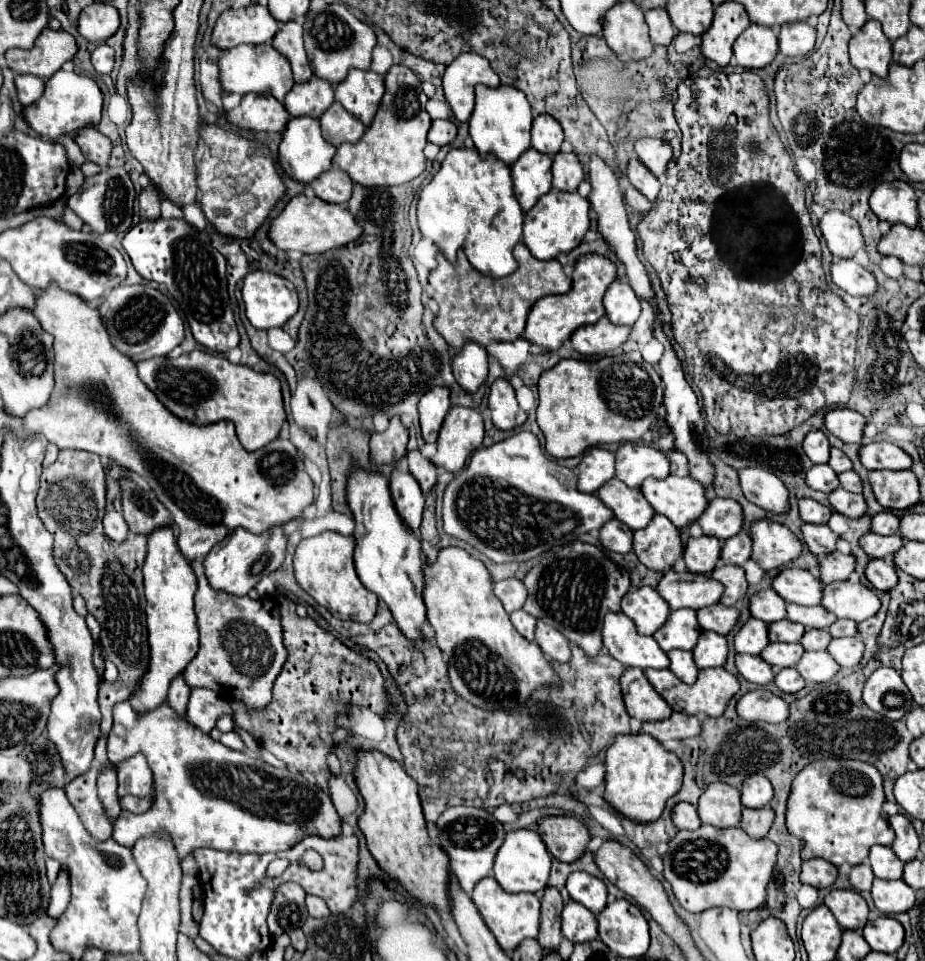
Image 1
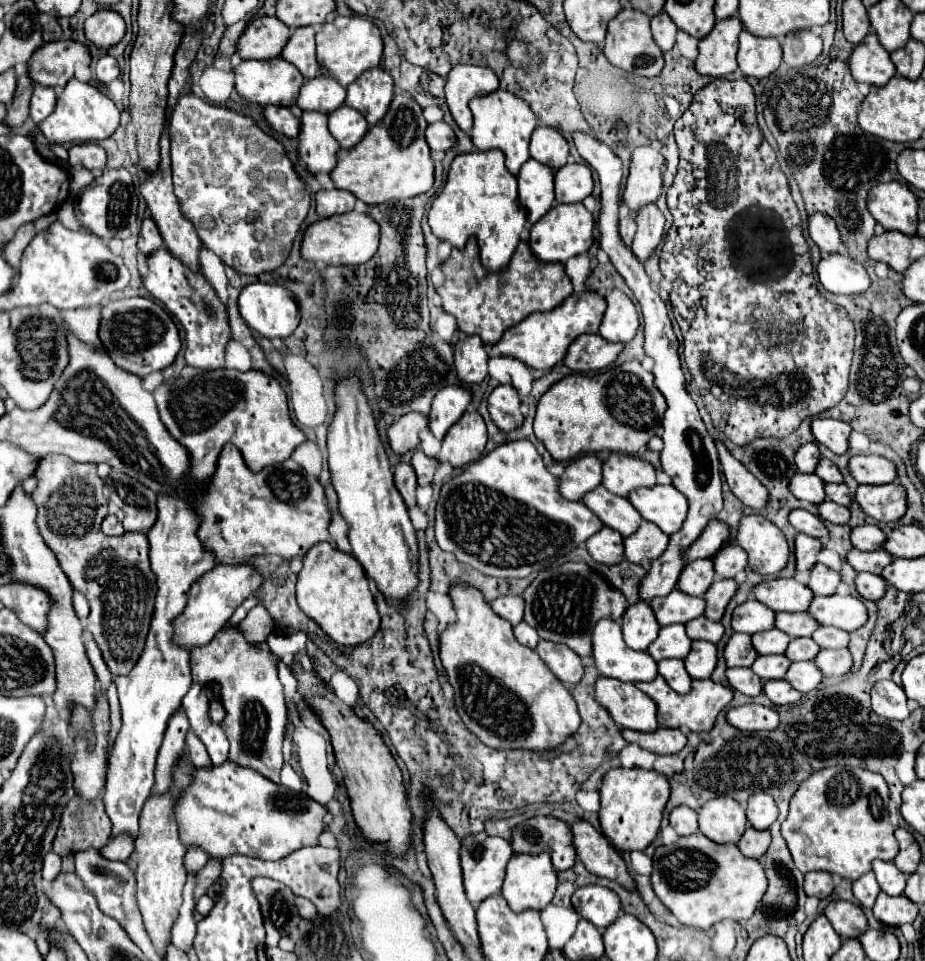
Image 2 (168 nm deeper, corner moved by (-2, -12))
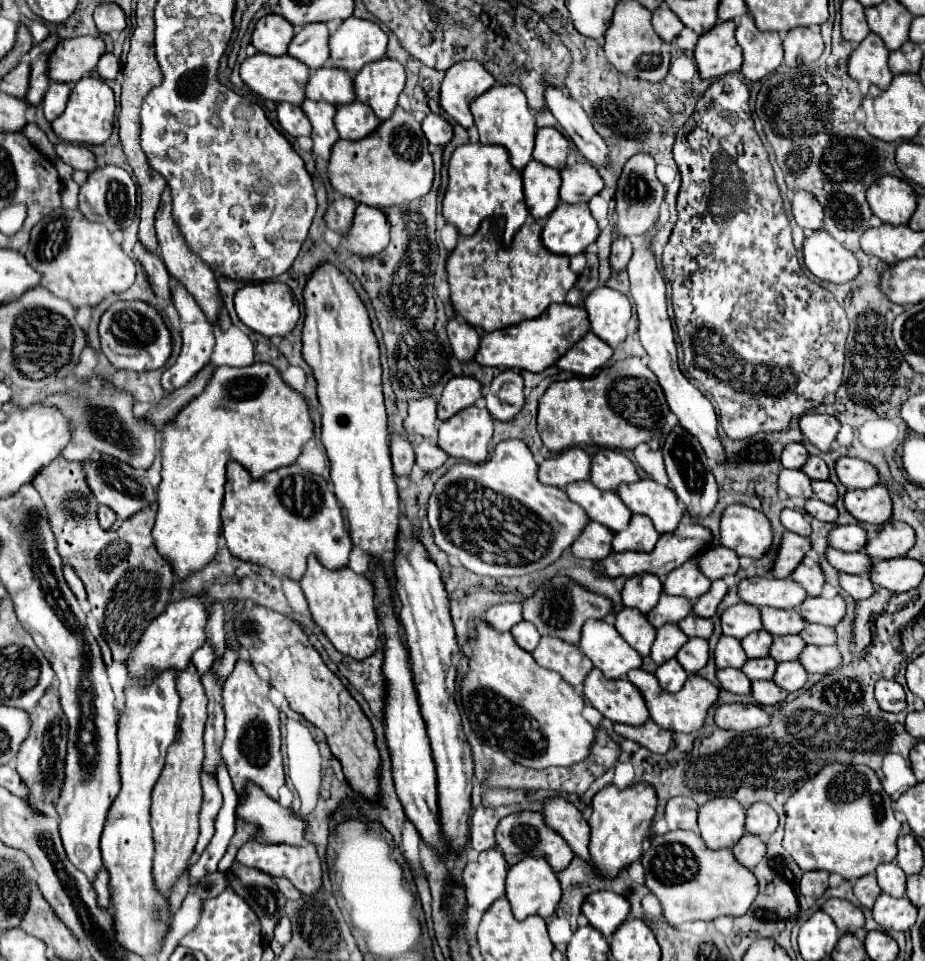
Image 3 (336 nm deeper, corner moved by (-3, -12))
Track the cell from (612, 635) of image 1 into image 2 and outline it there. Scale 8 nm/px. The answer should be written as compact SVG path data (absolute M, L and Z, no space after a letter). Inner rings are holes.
M599 620L593 630L593 658L599 672L621 682L649 682L657 674L657 662L647 652L631 650L615 620Z

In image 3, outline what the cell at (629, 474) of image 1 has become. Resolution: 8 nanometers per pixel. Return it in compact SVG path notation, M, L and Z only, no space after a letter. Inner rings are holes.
M600 450L592 458L590 480L600 490L618 490L620 484L632 484L640 480L638 468L618 450Z

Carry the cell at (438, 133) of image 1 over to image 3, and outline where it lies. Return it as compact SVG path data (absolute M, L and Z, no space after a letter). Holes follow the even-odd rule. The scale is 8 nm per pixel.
M428 114L422 122L422 130L430 144L446 146L452 140L452 126L438 114Z

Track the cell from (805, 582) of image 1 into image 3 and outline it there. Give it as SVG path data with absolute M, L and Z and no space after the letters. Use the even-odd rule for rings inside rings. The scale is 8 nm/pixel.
M744 578L738 584L738 596L752 606L770 608L798 608L806 600L806 592L794 580L778 578Z

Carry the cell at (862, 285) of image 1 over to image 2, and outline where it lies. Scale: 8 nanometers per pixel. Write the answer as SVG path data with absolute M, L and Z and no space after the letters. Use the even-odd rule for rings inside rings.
M841 252L821 254L817 274L819 282L833 294L851 296L869 288L869 274L865 268Z

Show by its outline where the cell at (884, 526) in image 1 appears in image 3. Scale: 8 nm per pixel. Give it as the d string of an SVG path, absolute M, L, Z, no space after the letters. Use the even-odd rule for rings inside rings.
M836 526L828 534L828 542L832 548L844 550L844 552L860 552L868 544L866 530L862 526Z

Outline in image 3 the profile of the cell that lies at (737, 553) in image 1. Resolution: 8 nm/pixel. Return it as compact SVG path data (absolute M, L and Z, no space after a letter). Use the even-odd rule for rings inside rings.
M712 546L698 556L698 566L710 580L718 580L718 578L736 574L740 568L738 560L740 558L734 550L726 546Z

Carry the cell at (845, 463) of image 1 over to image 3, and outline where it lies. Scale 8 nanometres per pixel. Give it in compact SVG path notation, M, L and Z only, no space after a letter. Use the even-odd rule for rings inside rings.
M810 456L806 466L802 468L812 480L828 480L830 478L830 470L826 466L826 462L820 456Z

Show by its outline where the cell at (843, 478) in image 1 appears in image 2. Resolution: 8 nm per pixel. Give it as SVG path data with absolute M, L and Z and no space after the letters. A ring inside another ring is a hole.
M825 484L825 498L841 504L841 506L849 506L849 488L845 484Z

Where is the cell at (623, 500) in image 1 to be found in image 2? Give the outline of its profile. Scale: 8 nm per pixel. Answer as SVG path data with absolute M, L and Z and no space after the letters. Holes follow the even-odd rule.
M597 486L595 490L587 492L581 502L599 516L599 520L617 530L621 536L633 534L641 524L641 514L631 506L631 502L623 496L611 494L607 488Z

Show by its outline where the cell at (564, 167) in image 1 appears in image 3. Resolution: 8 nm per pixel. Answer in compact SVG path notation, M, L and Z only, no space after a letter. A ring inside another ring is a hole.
M588 162L566 166L560 174L562 174L560 200L568 202L568 204L588 202L604 186L598 170L592 164L588 164Z

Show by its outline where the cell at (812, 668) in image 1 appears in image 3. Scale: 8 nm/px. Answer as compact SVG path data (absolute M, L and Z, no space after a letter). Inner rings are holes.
M780 662L772 680L788 692L798 692L808 682L808 672L800 662Z

